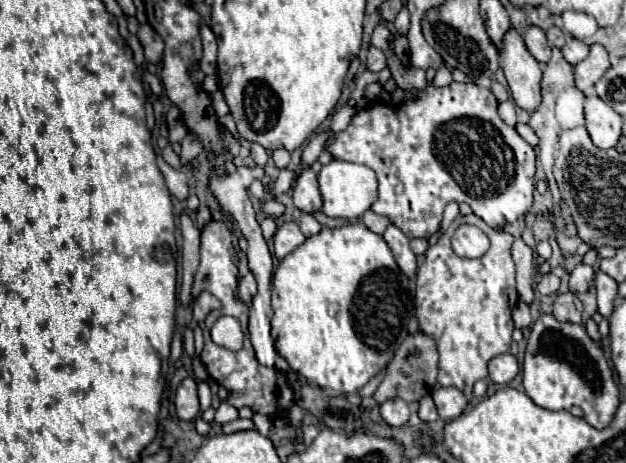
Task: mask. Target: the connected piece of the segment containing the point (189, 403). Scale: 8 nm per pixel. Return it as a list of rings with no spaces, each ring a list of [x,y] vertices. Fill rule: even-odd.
[[[185,378],[179,382],[175,390],[175,412],[179,420],[195,420],[199,414],[199,400],[197,400],[197,386],[193,378]]]

